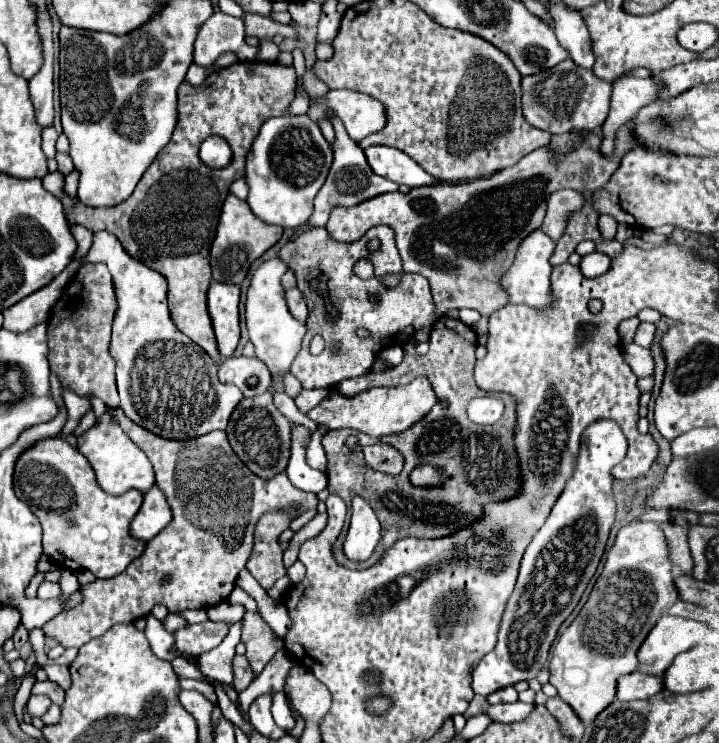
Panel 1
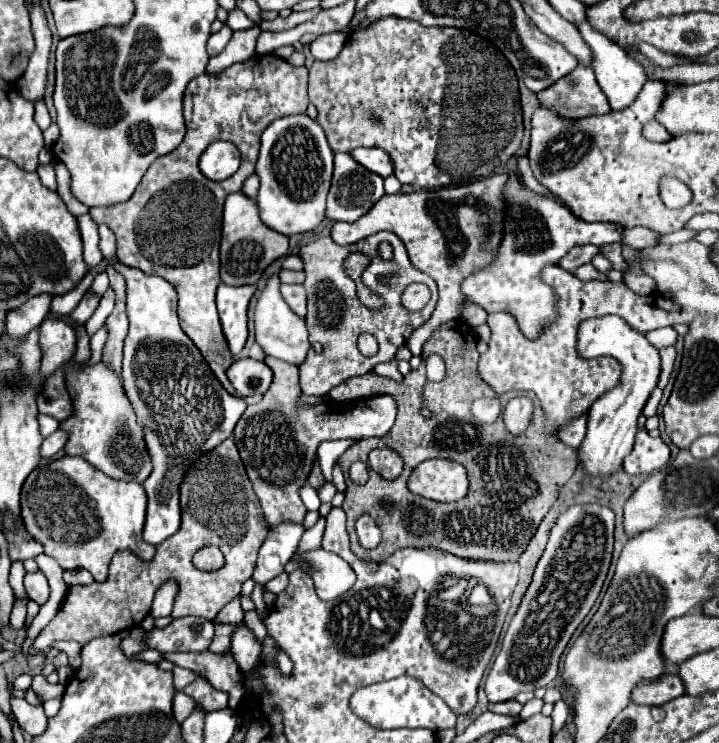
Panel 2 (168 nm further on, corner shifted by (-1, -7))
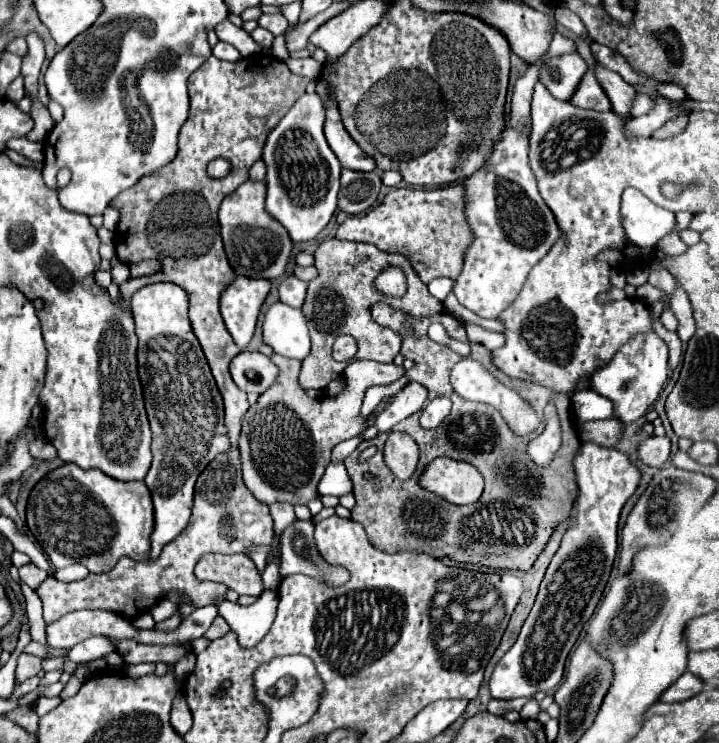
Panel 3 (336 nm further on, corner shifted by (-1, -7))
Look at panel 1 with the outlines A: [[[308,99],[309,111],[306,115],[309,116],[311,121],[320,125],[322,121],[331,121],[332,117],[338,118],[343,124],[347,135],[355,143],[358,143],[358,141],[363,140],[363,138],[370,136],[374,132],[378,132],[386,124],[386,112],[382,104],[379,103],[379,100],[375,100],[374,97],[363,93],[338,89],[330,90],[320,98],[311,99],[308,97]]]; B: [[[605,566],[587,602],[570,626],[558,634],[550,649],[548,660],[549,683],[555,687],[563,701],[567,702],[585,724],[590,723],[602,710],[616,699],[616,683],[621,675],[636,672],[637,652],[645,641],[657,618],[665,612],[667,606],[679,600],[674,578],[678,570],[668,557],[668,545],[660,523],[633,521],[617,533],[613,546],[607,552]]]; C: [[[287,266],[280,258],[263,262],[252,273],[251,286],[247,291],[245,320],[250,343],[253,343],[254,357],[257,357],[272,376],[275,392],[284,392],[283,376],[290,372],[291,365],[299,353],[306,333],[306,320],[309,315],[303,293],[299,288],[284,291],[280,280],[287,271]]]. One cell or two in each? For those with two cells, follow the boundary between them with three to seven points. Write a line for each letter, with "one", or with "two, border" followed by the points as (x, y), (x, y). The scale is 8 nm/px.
A: one
B: one
C: two, border (285, 291), (283, 294), (288, 311), (300, 322), (305, 323)

